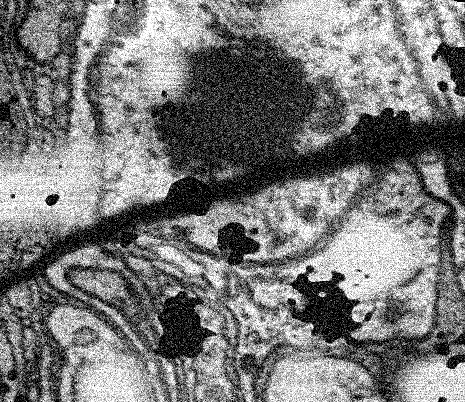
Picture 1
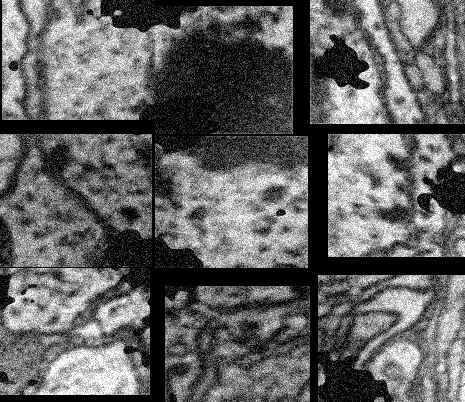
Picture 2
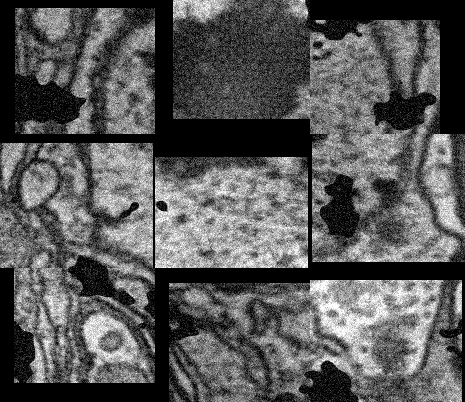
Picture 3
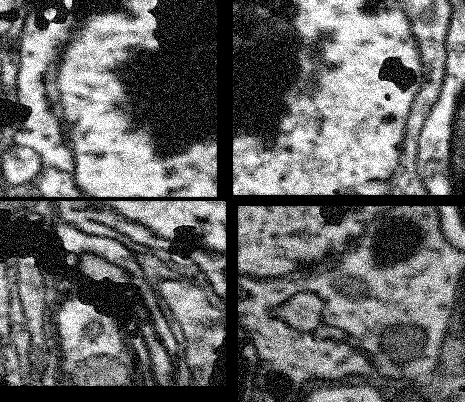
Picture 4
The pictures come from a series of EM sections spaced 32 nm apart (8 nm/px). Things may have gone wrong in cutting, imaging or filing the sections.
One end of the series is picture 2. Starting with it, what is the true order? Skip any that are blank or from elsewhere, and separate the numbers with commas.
2, 1, 3, 4

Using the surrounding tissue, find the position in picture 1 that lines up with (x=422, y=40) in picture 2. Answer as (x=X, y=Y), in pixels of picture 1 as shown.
(x=37, y=60)

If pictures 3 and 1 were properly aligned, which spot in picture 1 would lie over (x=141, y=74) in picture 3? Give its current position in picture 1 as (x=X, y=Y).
(x=133, y=84)

